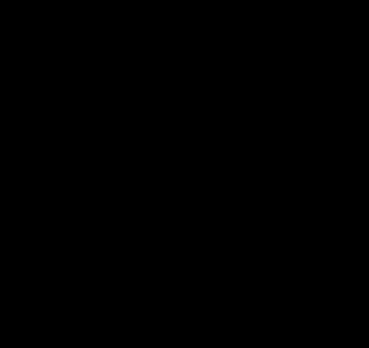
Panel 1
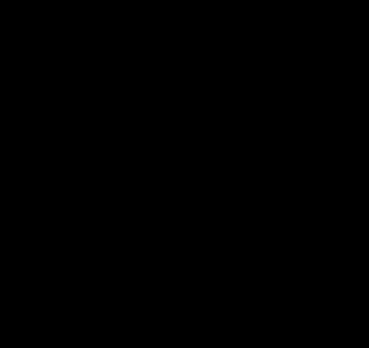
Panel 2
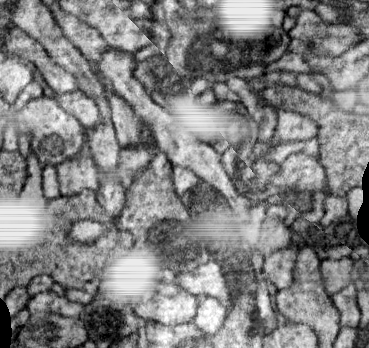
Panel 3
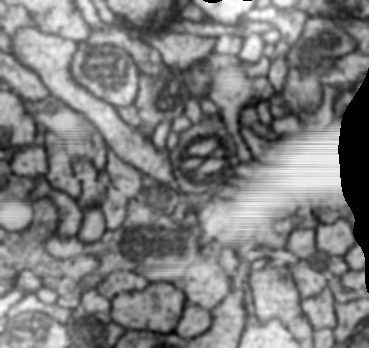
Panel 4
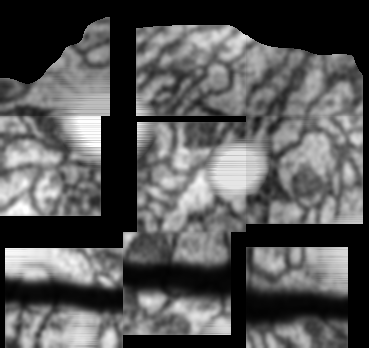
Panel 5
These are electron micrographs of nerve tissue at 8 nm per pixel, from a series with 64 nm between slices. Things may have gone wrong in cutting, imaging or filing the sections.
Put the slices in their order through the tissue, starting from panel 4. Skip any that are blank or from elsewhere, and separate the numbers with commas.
4, 3, 5

